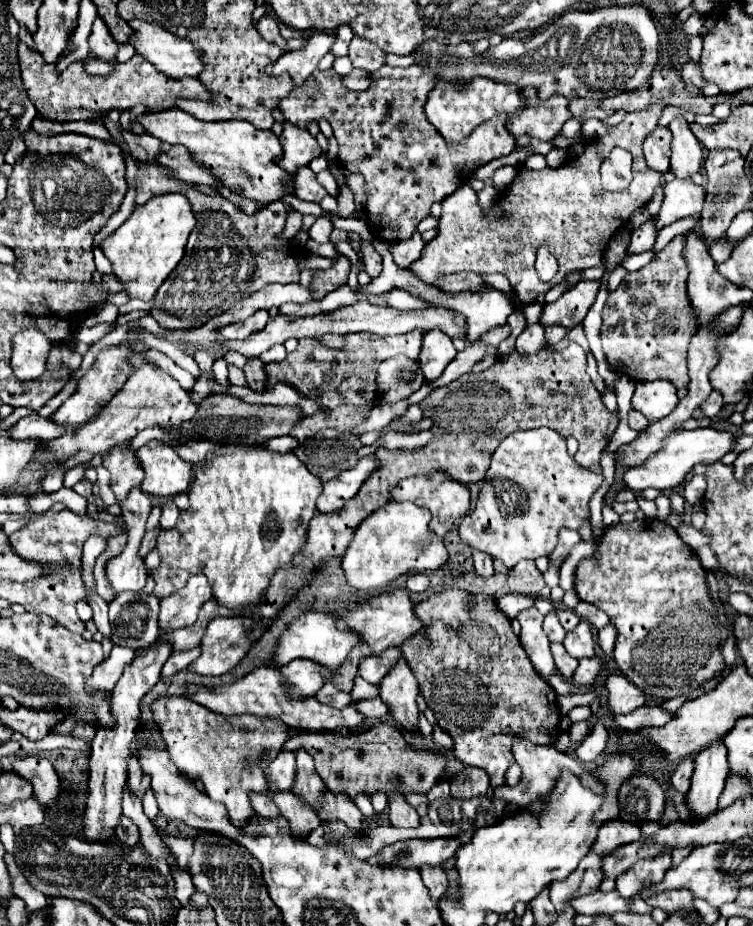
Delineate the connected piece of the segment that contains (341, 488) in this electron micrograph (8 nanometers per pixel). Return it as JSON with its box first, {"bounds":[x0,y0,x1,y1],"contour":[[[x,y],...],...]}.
{"bounds":[318,456,380,512],"contour":[[[374,456],[360,458],[358,464],[350,470],[344,470],[338,478],[324,482],[324,490],[318,498],[318,510],[320,512],[330,512],[330,510],[340,510],[350,498],[356,496],[364,480],[380,466],[380,462]]]}

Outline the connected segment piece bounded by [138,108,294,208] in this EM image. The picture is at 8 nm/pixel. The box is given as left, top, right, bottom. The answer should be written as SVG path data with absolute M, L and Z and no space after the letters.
M178 108L142 114L138 122L150 136L184 146L198 164L214 172L214 178L218 178L222 186L234 194L256 200L260 208L266 208L270 202L276 202L286 194L294 194L294 176L276 164L282 156L282 146L272 130L256 130L244 120L202 122Z

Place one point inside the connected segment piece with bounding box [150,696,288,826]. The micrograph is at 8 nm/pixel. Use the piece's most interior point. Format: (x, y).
(224, 752)

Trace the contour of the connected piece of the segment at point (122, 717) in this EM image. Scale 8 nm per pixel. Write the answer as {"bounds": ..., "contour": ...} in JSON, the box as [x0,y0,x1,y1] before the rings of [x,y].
{"bounds":[82,644,172,840],"contour":[[[152,644],[144,650],[136,650],[134,660],[124,668],[120,680],[112,690],[112,704],[110,712],[114,716],[112,728],[100,728],[92,740],[92,756],[90,756],[90,778],[88,778],[88,800],[86,810],[82,814],[84,824],[84,838],[100,840],[100,838],[114,838],[114,830],[122,818],[122,788],[126,784],[128,774],[128,746],[140,726],[140,712],[138,704],[142,696],[160,680],[160,672],[168,656],[172,654],[170,644]]]}

